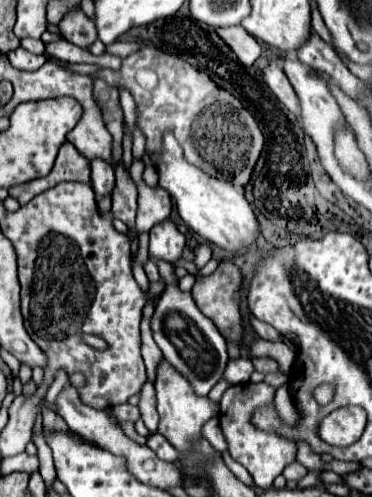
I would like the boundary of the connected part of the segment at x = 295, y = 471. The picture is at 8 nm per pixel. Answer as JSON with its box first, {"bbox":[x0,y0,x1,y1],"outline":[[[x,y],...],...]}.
{"bbox":[282,462,308,481],"outline":[[[293,462],[284,468],[282,475],[287,481],[298,481],[302,479],[307,473],[308,470],[303,465],[298,462]]]}

